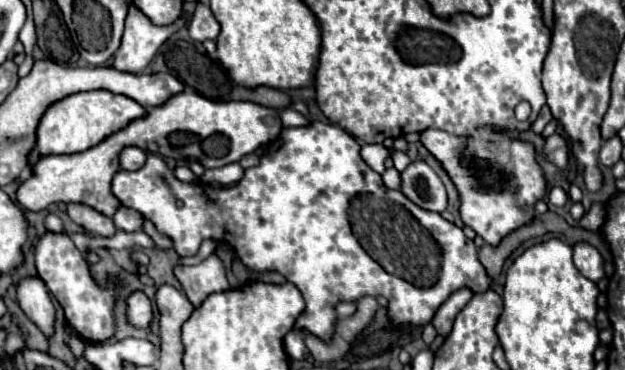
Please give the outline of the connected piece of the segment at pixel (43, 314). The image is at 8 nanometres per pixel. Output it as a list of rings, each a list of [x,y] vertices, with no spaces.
[[[39,277],[23,279],[17,287],[17,301],[23,313],[43,331],[43,335],[51,337],[55,325],[55,307],[49,299],[45,283]]]

